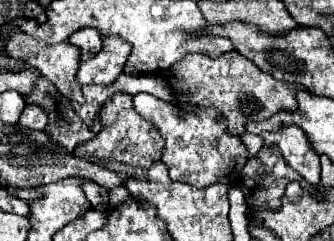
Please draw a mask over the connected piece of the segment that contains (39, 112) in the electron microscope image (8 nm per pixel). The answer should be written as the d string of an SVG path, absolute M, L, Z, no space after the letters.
M27 105L23 109L19 125L27 127L27 129L41 129L43 131L45 125L47 125L47 115L43 113L43 107L39 107L39 105Z

